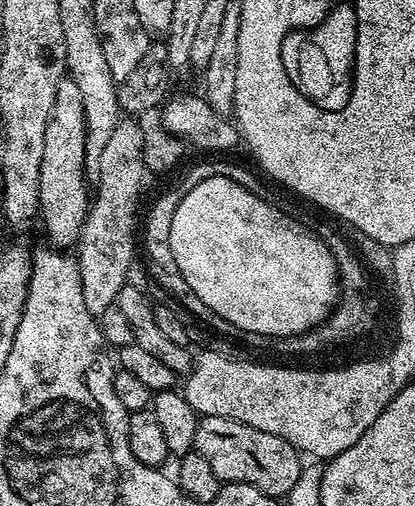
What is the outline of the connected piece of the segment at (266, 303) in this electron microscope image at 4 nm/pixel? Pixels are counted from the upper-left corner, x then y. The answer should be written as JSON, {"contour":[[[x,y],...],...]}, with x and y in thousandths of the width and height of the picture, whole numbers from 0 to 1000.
{"contour":[[[518,350],[489,354],[470,370],[460,370],[460,377],[451,377],[451,385],[441,385],[441,393],[422,409],[422,433],[412,433],[407,480],[412,500],[422,508],[434,553],[443,555],[448,567],[508,617],[537,630],[547,630],[547,638],[557,638],[583,660],[622,658],[627,664],[687,666],[720,662],[742,654],[742,650],[759,648],[786,632],[814,597],[812,524],[807,512],[800,508],[795,480],[790,482],[773,468],[761,468],[730,439],[713,437],[713,433],[716,429],[708,423],[672,417],[672,411],[658,409],[651,401],[639,401],[634,393],[624,393],[619,385],[610,385],[605,377],[595,377],[593,370],[552,352]]]}

